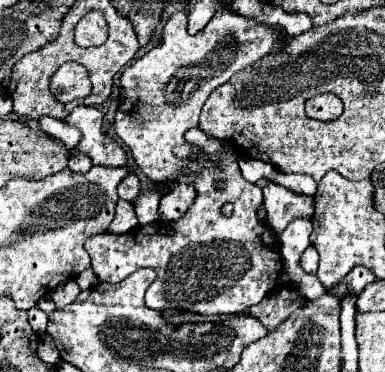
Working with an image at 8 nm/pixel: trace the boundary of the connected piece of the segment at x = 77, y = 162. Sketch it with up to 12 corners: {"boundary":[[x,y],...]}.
{"boundary":[[82,153],[70,155],[68,167],[76,173],[88,173],[92,161]]}

